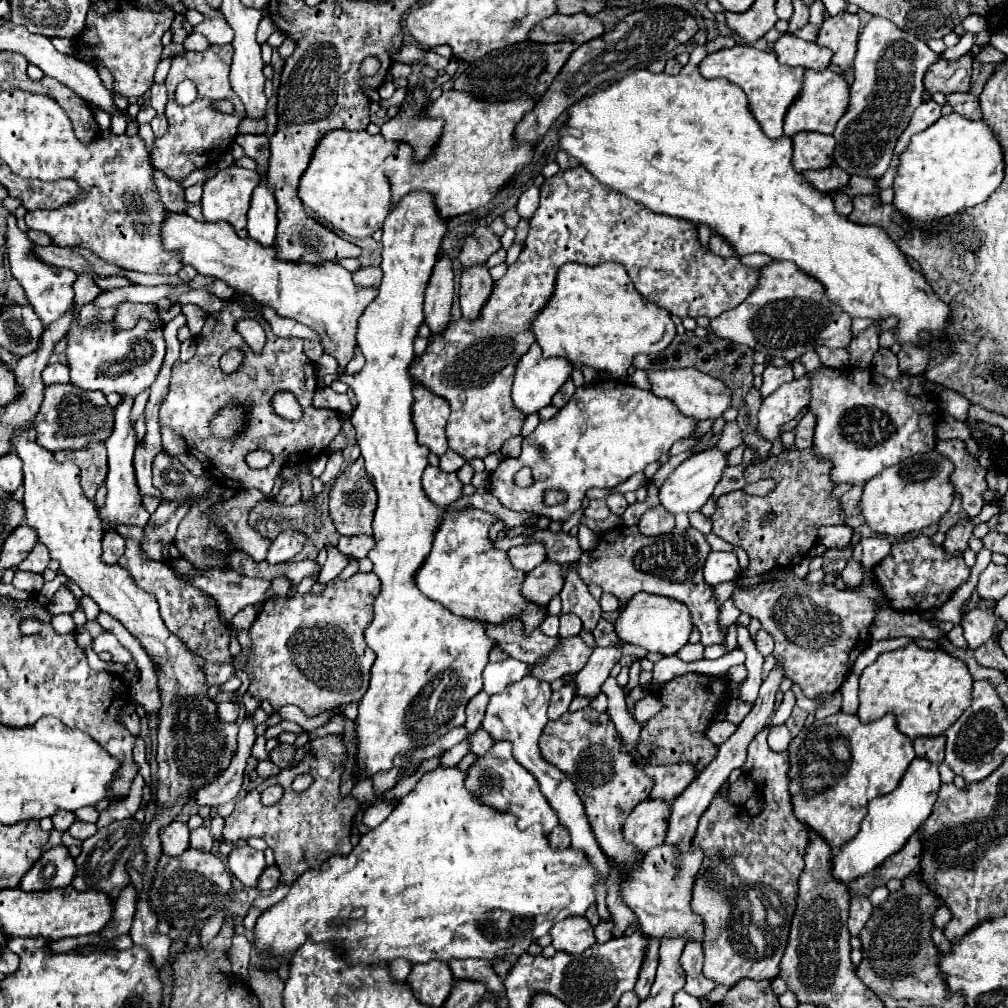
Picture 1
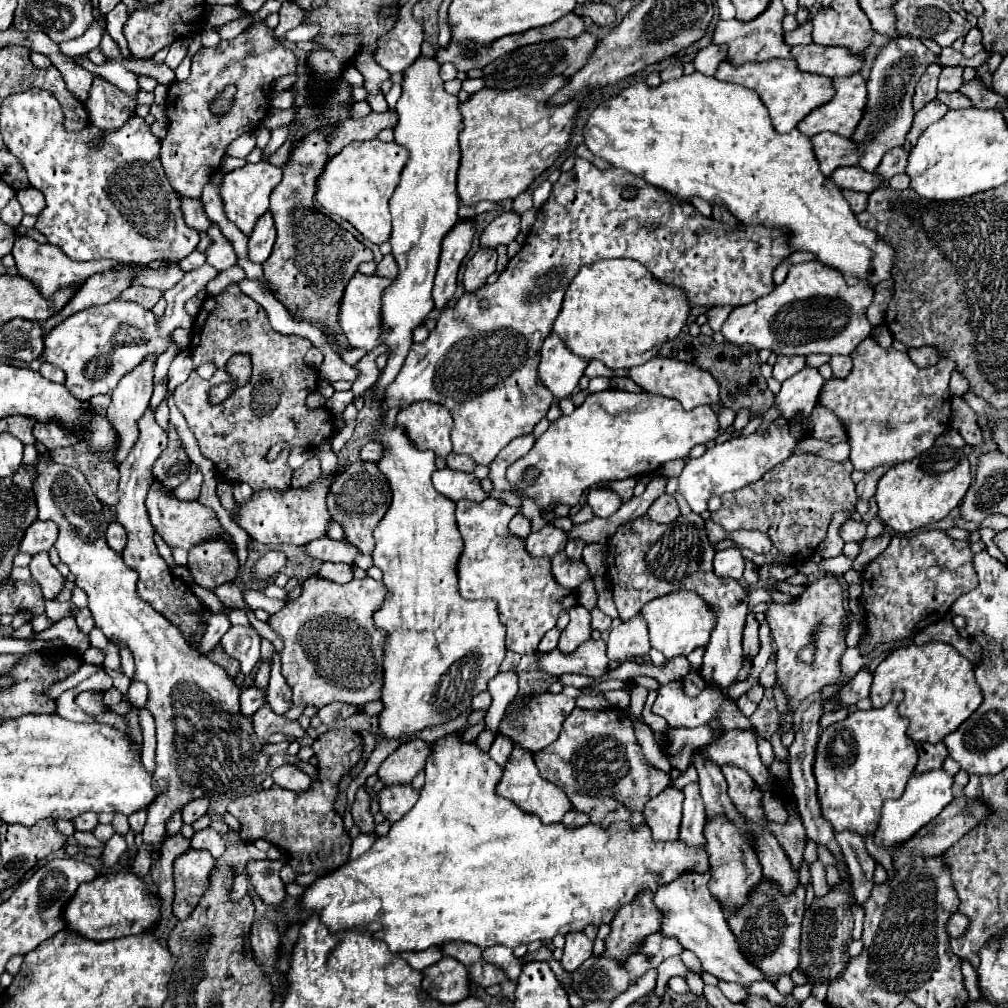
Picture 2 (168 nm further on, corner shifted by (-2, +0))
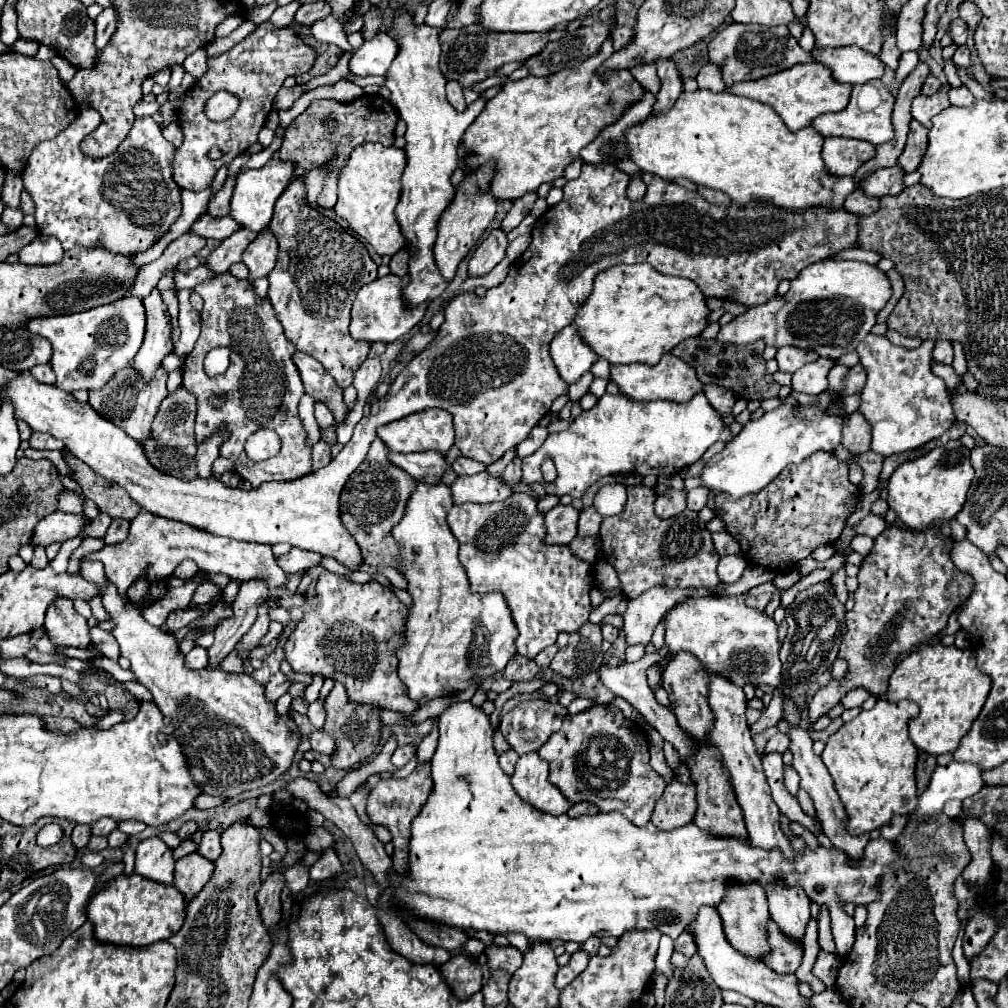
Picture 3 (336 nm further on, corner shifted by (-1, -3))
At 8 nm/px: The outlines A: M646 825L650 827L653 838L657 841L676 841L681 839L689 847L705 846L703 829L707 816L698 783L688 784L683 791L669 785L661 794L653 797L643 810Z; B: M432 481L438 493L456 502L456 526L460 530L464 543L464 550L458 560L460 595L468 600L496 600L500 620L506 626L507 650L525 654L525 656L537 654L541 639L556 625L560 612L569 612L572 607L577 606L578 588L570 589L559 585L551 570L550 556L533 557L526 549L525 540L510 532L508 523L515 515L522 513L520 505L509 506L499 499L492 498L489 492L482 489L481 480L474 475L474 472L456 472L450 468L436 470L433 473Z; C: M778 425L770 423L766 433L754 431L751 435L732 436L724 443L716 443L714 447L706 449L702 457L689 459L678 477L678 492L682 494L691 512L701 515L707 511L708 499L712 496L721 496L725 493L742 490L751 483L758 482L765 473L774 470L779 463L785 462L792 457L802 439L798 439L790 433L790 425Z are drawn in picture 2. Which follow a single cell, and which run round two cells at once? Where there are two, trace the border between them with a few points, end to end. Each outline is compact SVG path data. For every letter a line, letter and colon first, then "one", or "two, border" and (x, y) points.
A: two, border (683, 791), (682, 816), (678, 829), (679, 838)
B: two, border (489, 494), (481, 501), (460, 499), (456, 502)
C: one

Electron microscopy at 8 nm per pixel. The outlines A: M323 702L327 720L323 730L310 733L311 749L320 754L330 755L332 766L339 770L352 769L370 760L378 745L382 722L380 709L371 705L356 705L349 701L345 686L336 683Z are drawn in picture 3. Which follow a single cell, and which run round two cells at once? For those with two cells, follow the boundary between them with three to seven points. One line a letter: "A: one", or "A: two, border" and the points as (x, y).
A: two, border (323, 729), (333, 739), (335, 746), (334, 751), (329, 754)

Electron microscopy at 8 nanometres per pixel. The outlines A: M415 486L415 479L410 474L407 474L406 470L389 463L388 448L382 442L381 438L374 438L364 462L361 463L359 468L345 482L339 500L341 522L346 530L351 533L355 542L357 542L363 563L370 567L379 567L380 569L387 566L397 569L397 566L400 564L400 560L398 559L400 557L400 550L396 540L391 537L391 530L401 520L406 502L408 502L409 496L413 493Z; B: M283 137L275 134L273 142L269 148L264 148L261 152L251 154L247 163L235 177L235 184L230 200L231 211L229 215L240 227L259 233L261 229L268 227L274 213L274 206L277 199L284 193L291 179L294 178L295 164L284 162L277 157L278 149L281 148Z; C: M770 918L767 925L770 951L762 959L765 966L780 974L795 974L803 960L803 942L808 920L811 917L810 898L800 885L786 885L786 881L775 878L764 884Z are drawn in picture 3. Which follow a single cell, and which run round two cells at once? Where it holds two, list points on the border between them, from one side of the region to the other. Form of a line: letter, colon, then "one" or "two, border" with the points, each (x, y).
A: one
B: two, border (275, 155), (257, 169), (247, 168), (240, 171)
C: two, border (770, 916), (787, 935), (801, 941)

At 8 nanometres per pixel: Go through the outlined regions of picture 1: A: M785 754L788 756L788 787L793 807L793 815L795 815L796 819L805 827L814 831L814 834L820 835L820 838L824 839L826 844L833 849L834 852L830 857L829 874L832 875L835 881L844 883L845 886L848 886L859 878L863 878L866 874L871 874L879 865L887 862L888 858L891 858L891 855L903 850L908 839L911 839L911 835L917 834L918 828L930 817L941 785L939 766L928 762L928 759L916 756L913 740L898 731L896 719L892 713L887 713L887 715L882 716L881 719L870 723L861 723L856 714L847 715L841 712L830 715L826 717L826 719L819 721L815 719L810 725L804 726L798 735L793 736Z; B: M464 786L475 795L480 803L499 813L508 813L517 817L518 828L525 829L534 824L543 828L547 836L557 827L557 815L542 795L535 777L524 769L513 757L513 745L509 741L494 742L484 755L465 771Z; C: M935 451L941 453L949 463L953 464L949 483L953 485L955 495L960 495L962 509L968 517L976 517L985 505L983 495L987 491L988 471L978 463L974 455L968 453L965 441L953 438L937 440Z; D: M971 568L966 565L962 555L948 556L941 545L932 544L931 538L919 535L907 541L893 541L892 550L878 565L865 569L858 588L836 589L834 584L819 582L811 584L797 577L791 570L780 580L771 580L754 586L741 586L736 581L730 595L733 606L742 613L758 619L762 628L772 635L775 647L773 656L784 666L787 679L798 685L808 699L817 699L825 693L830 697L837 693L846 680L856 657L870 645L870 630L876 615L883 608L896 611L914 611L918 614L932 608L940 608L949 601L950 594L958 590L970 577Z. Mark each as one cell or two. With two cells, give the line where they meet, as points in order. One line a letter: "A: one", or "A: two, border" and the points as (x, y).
A: two, border (917, 756), (891, 791), (874, 797), (867, 804), (859, 828), (834, 851)
B: one
C: one
D: two, border (872, 569), (872, 576), (887, 596), (891, 607)

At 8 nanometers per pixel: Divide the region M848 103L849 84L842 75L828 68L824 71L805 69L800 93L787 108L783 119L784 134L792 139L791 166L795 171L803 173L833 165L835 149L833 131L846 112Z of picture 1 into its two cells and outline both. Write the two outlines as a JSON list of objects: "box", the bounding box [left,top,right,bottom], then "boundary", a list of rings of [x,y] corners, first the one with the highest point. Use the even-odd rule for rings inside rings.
[{"box":[783,68,849,138],"boundary":[[[828,68],[824,71],[805,69],[800,93],[787,108],[783,119],[784,134],[790,138],[802,131],[833,135],[838,121],[848,108],[848,103],[849,84],[842,75]]]},{"box":[791,131,835,173],"boundary":[[[802,131],[791,139],[793,144],[791,166],[795,171],[803,173],[833,165],[835,149],[833,135]]]}]

